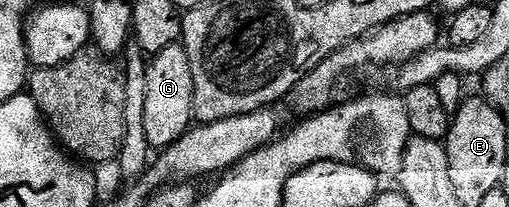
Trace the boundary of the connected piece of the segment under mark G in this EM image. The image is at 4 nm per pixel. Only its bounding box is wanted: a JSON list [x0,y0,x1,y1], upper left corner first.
[146,43,194,149]

